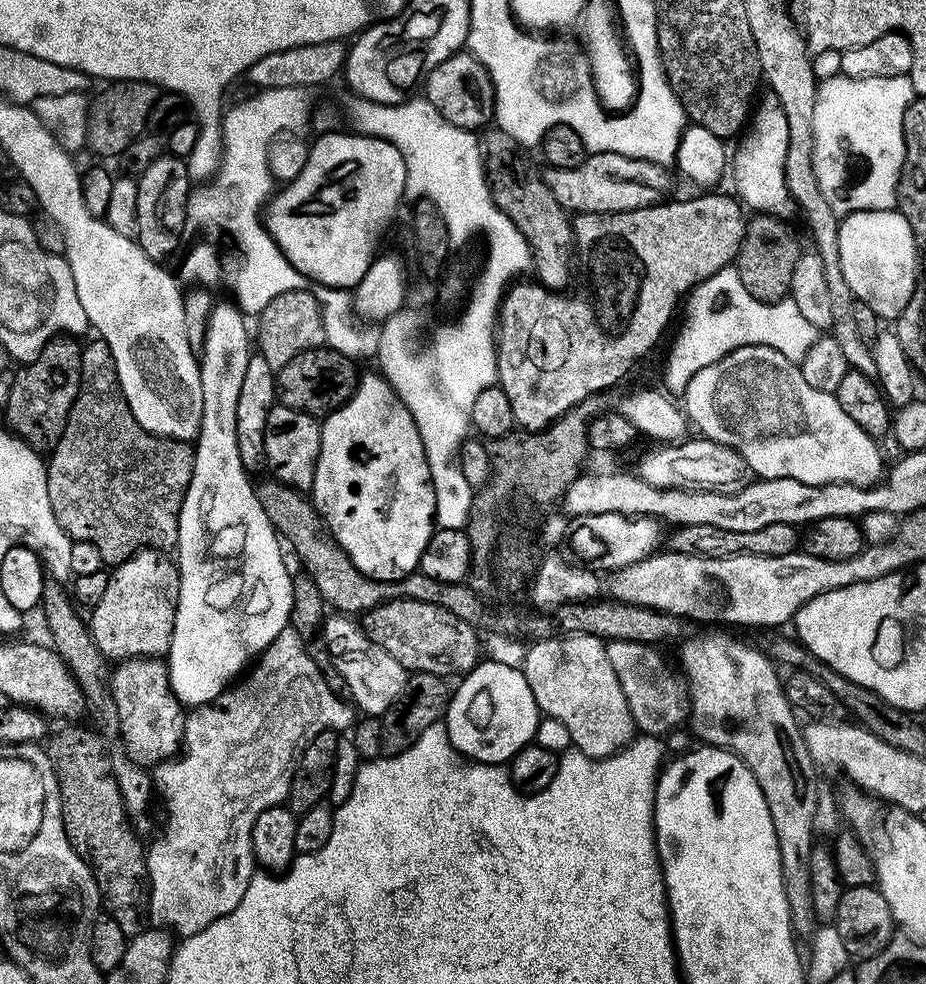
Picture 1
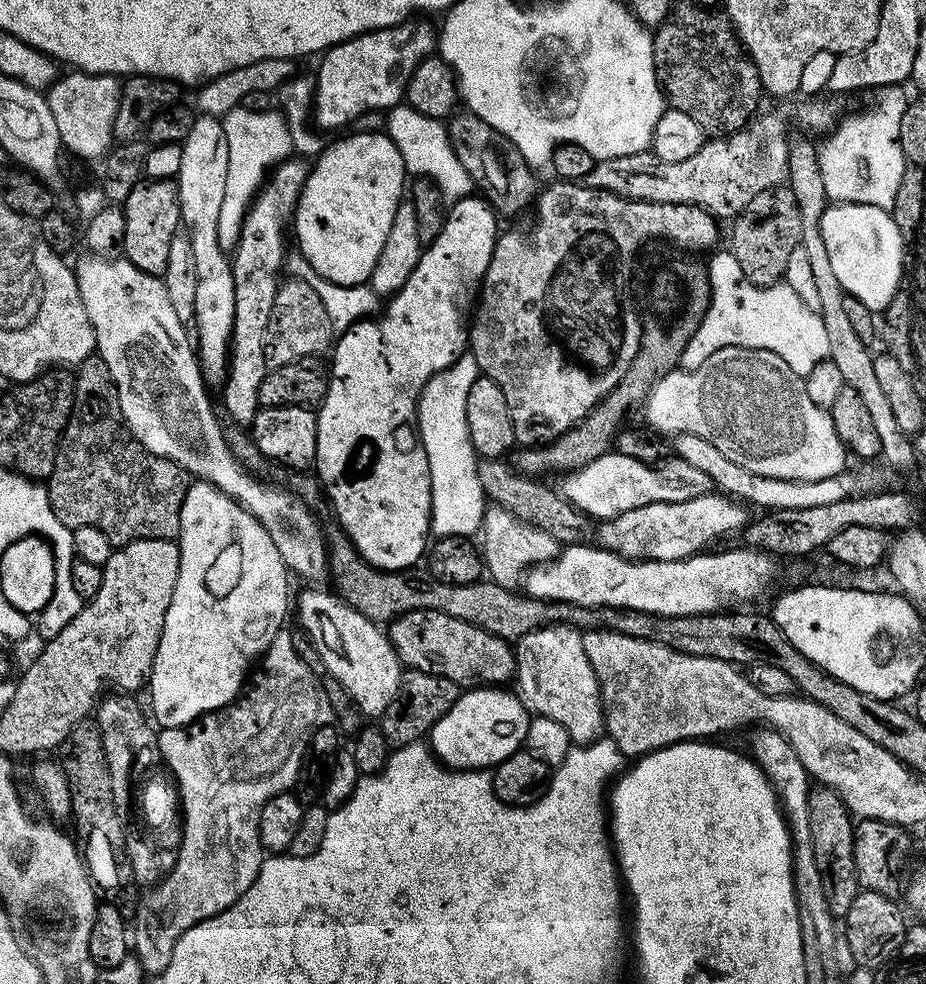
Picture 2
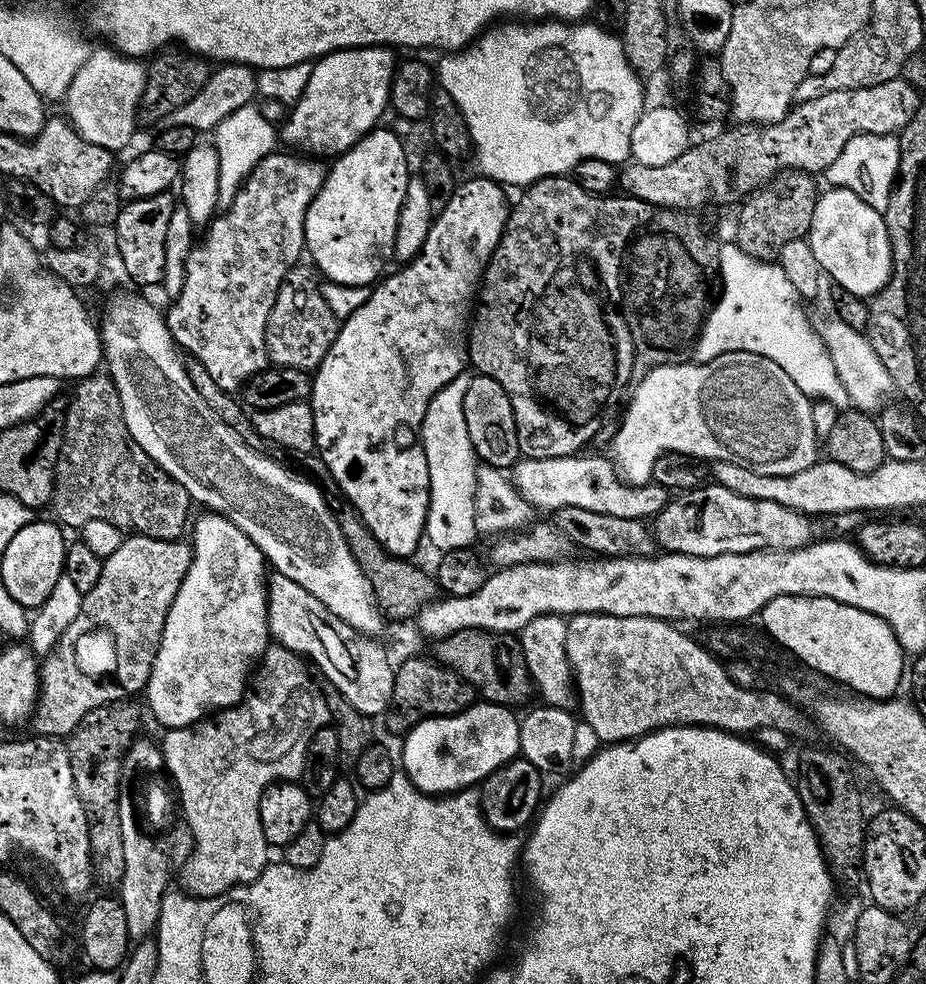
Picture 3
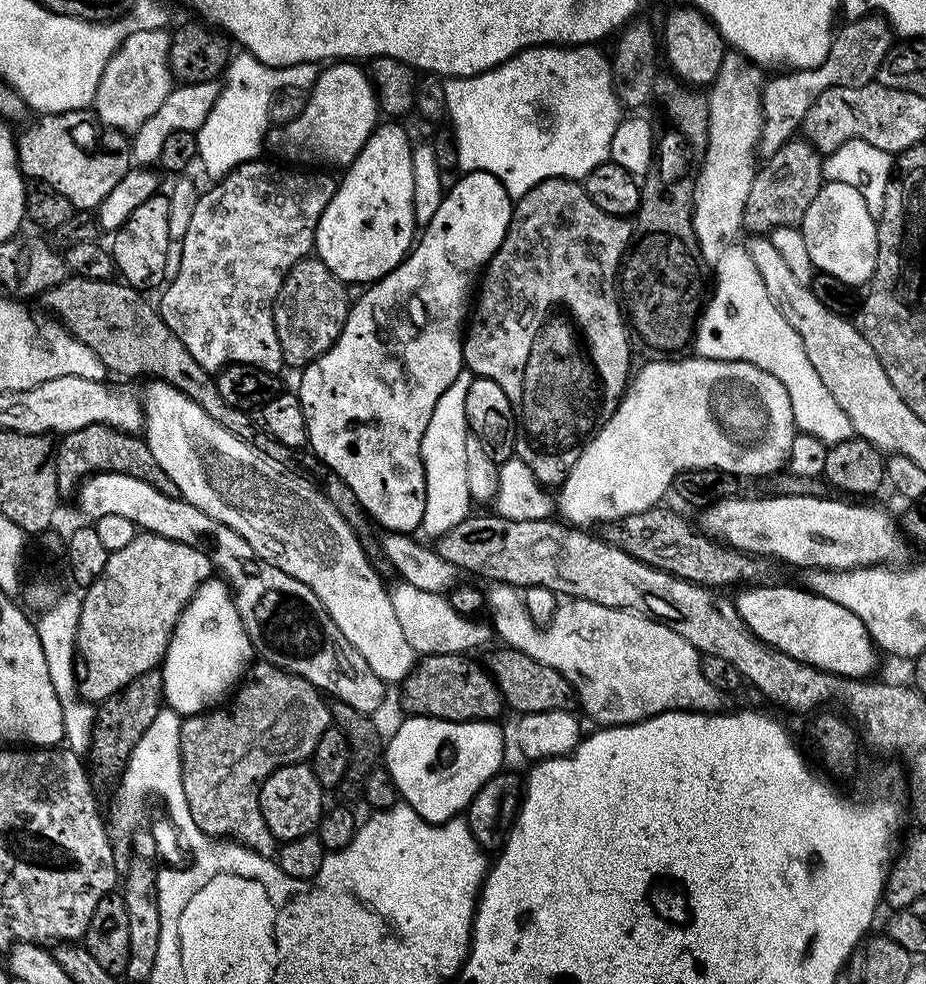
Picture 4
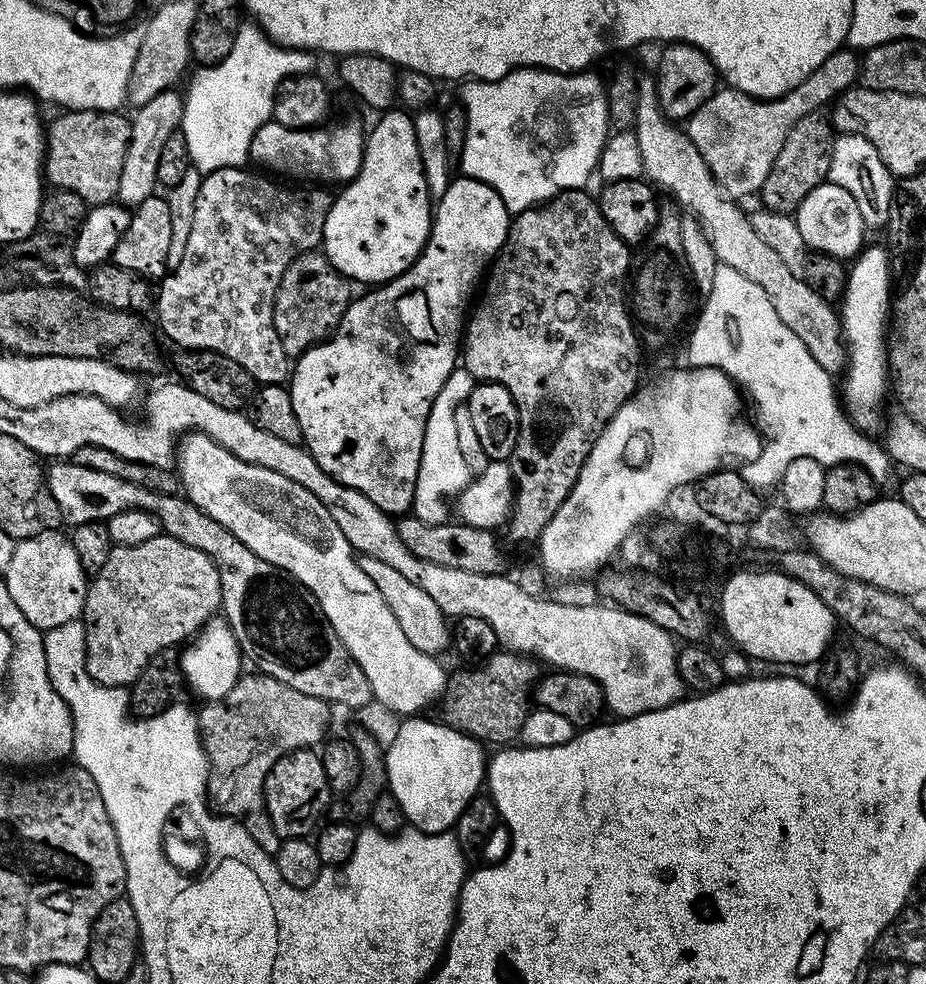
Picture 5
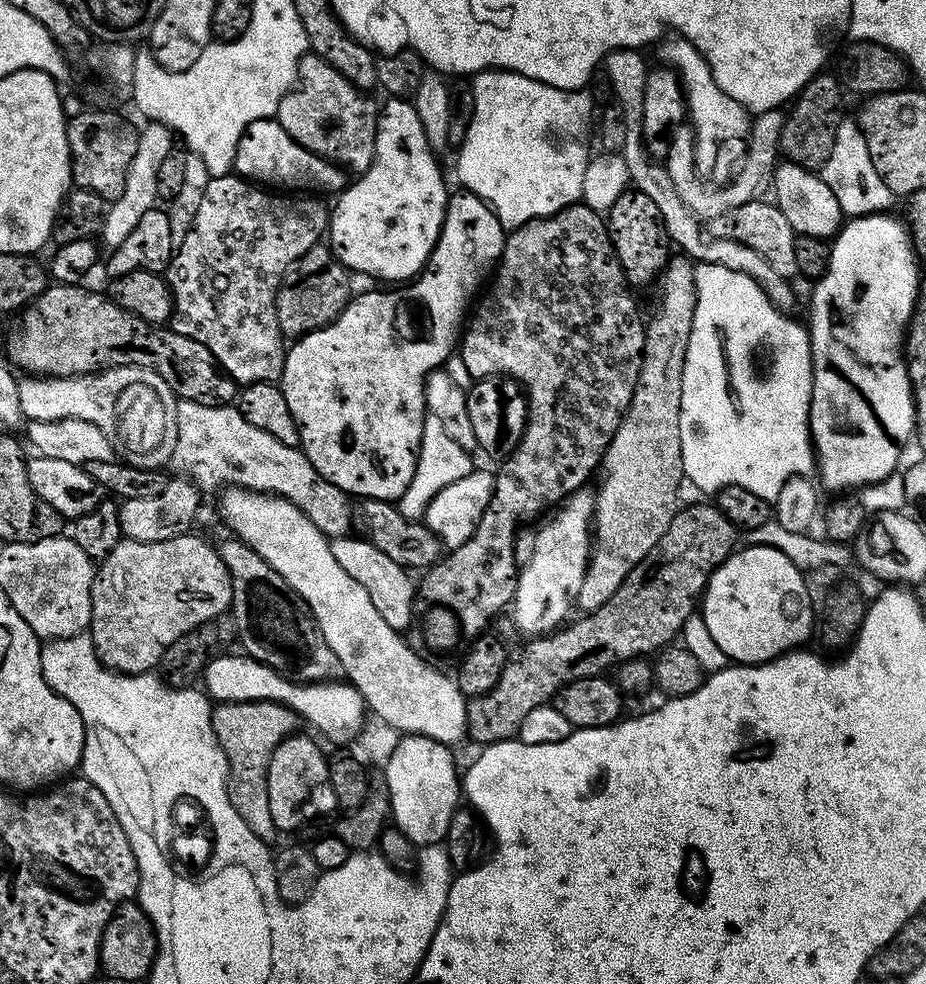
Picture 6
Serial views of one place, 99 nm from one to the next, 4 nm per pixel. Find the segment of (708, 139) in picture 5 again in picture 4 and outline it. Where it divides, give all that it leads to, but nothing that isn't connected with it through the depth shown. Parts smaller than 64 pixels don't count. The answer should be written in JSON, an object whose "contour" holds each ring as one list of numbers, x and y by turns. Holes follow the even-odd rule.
{"contour":[[876,14,864,16,861,20,845,23,845,28,833,35,826,58,820,64,801,66,795,70,784,70,762,88,764,127,760,129,758,152,761,157,774,155,786,141,793,139,801,131,806,114,814,102,831,88,850,86,857,88,875,81,882,58,894,43,893,29,887,20]]}

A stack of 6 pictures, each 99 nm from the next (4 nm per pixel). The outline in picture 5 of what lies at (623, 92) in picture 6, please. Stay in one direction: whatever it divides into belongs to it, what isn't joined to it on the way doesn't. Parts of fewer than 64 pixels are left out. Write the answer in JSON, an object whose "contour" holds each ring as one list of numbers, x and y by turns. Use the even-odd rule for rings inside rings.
{"contour":[[644,78,636,81,636,122,634,131,638,142,638,154,642,154,643,175,661,193,669,192,684,208,693,208,695,219,704,229,704,237,714,250,720,264,730,266,730,270,738,270,742,278,750,278,754,286,762,289,762,294,770,298,778,318,790,326,798,338,810,350,814,362,822,366,830,374,836,374,845,367,846,345,842,339,838,312,829,301,823,300,800,276,790,274,786,270,782,258,758,234,754,234,751,219,722,191,719,184,712,179,702,154,688,141,687,131,680,132,675,123,660,111,656,101,655,79]]}

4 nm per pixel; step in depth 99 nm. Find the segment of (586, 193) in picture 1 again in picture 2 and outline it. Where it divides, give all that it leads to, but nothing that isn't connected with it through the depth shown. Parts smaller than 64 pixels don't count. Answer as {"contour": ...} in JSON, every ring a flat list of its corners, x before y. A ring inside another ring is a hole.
{"contour":[[760,114,733,136,709,139,698,154,682,158,682,162,666,162,651,150,597,160,586,183,627,200,693,204,717,218,735,218,763,192,771,192,787,181,789,145,783,122,776,116]]}

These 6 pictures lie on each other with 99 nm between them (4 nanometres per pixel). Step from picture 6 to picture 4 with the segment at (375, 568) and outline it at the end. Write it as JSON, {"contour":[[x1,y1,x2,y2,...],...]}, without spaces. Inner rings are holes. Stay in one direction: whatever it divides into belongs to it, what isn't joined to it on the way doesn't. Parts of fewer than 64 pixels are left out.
{"contour":[[396,582,396,585,391,585,388,597,402,626,402,634,406,634,406,642,410,642,410,646,421,657,434,654,468,654,471,653,471,648,480,648,488,639,493,639,493,629,487,623,484,625,480,618,464,616,454,610,447,595,418,590,418,586]]}

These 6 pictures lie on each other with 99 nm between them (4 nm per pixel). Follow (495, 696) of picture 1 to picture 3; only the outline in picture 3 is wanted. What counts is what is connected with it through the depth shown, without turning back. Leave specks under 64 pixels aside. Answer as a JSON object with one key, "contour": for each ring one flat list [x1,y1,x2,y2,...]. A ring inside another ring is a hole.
{"contour":[[474,702,456,716,435,716,418,722,406,733,403,740,404,749,401,750,400,756,398,752,403,775,410,778,410,782,418,791,428,796,447,796,479,785,491,772,498,770,498,766,508,760,517,759,520,751,520,721,517,713,513,709,505,708,503,704]]}

